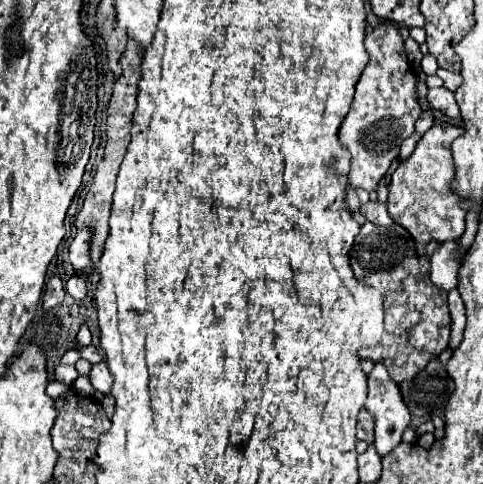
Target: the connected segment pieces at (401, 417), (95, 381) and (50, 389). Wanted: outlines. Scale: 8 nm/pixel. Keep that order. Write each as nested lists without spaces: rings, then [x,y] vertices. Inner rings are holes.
[[[377,362],[369,374],[369,396],[365,408],[375,416],[375,448],[379,456],[391,452],[409,426],[411,414],[399,396],[399,386],[389,378],[387,368]]]
[[[99,362],[99,364],[93,366],[93,370],[89,374],[89,380],[95,386],[95,390],[99,390],[101,394],[109,394],[111,384],[113,384],[113,376],[111,376],[111,372],[109,372],[105,362]]]
[[[53,380],[53,382],[49,382],[49,386],[47,386],[47,394],[49,394],[53,400],[65,400],[67,394],[69,394],[69,390],[71,390],[71,386],[65,384],[65,382],[61,382],[61,380]]]

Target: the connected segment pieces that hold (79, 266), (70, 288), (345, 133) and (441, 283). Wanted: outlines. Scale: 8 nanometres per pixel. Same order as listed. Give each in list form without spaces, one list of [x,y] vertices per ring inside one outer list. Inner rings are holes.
[[[83,228],[77,232],[77,236],[73,238],[71,246],[69,246],[69,260],[73,264],[75,270],[91,270],[91,256],[89,256],[89,248],[91,248],[91,228]]]
[[[71,276],[65,284],[65,290],[71,298],[75,300],[83,300],[87,296],[87,286],[85,286],[85,280],[79,278],[79,276]]]
[[[381,22],[369,36],[365,38],[365,48],[369,52],[369,64],[365,66],[357,88],[355,98],[351,104],[349,114],[345,116],[341,128],[339,128],[339,142],[351,152],[351,172],[349,172],[349,184],[355,188],[363,188],[367,192],[375,190],[377,184],[383,180],[385,172],[389,170],[389,164],[393,158],[399,156],[401,142],[409,138],[415,132],[415,122],[421,116],[419,102],[415,98],[415,74],[407,62],[407,52],[403,46],[403,38],[395,24]]]
[[[457,240],[443,242],[437,248],[437,252],[431,256],[431,272],[429,272],[431,282],[447,292],[457,288],[457,276],[459,276],[459,266],[463,264],[463,256],[465,254],[459,252]]]

